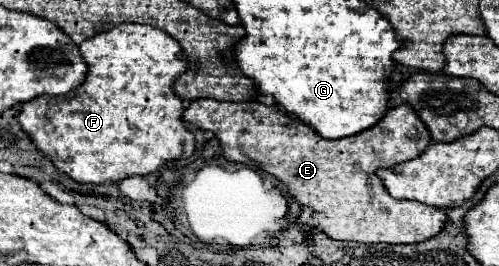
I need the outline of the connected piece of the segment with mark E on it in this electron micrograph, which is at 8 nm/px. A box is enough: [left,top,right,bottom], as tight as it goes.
[183,98,447,244]

